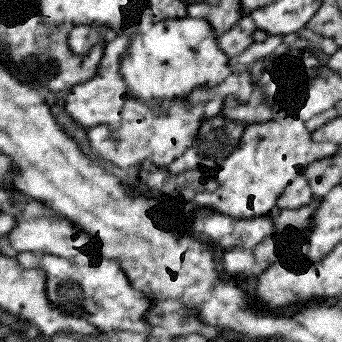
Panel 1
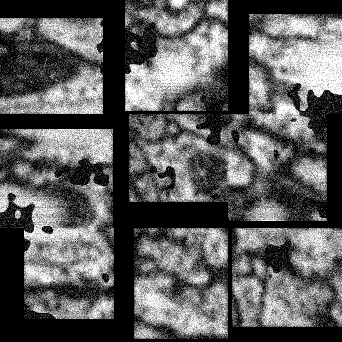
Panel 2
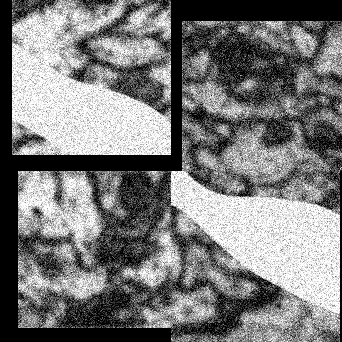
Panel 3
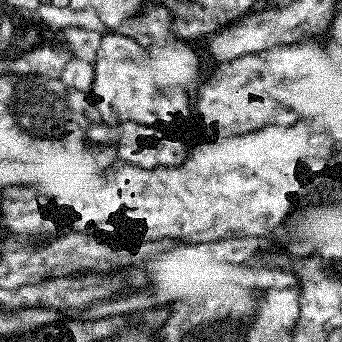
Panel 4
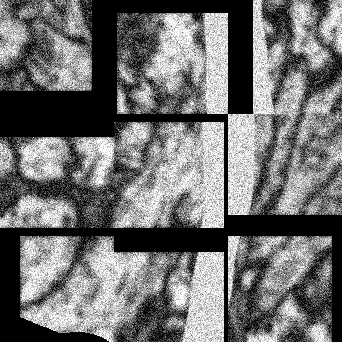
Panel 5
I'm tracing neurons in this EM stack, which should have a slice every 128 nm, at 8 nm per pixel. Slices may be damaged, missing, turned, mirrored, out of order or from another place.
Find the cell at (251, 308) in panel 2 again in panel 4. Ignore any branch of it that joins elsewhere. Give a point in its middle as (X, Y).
(79, 75)

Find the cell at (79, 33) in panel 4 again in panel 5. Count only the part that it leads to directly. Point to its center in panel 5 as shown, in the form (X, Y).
(50, 14)

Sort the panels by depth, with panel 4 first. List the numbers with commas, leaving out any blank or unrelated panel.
4, 5, 2, 3, 1

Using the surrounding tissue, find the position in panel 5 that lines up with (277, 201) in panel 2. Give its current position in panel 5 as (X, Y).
(284, 121)

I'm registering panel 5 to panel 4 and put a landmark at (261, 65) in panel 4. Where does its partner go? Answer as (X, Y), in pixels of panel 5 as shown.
(18, 222)

